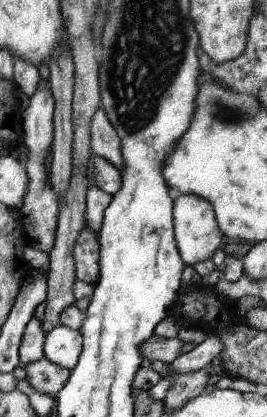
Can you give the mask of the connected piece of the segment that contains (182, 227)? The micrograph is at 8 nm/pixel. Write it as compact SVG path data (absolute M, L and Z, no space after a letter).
M194 193L190 195L180 195L178 205L174 205L174 223L176 226L176 240L181 258L186 266L197 264L206 258L212 259L212 255L217 248L222 247L222 235L218 229L218 221L214 217L214 209L204 197L198 197Z

